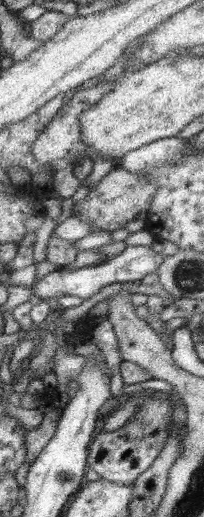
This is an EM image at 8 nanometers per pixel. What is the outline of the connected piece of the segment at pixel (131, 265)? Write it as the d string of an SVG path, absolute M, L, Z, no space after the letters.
M127 245L121 254L95 263L92 266L69 270L69 272L65 272L62 268L54 270L47 274L45 278L39 280L37 284L34 285L33 282L30 288L33 289L33 293L37 297L53 303L60 294L75 295L81 300L89 299L95 293L99 293L103 287L107 287L112 283L127 283L129 281L134 284L140 283L145 275L156 273L163 260L163 255L155 252L149 246Z

